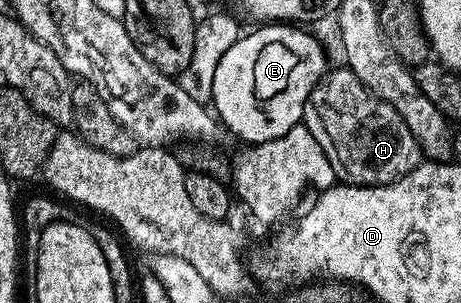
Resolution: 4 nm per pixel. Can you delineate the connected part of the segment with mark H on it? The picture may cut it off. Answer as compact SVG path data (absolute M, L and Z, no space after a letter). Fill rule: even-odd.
M347 69L341 71L329 70L324 78L317 83L314 90L304 106L303 126L307 127L309 133L322 145L322 153L330 161L337 180L341 184L354 187L377 187L398 181L406 177L422 161L422 152L414 133L406 129L406 121L398 117L398 109L394 109L386 101L374 97L354 77L354 73Z

